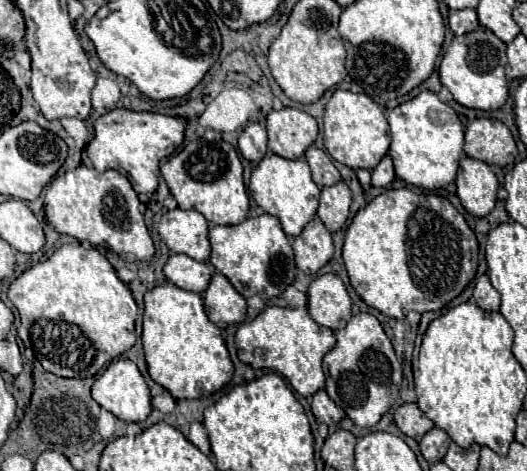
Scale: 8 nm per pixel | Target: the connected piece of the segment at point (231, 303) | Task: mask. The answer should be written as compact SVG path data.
M220 272L212 276L204 292L204 306L208 320L214 324L240 324L246 318L246 300Z

